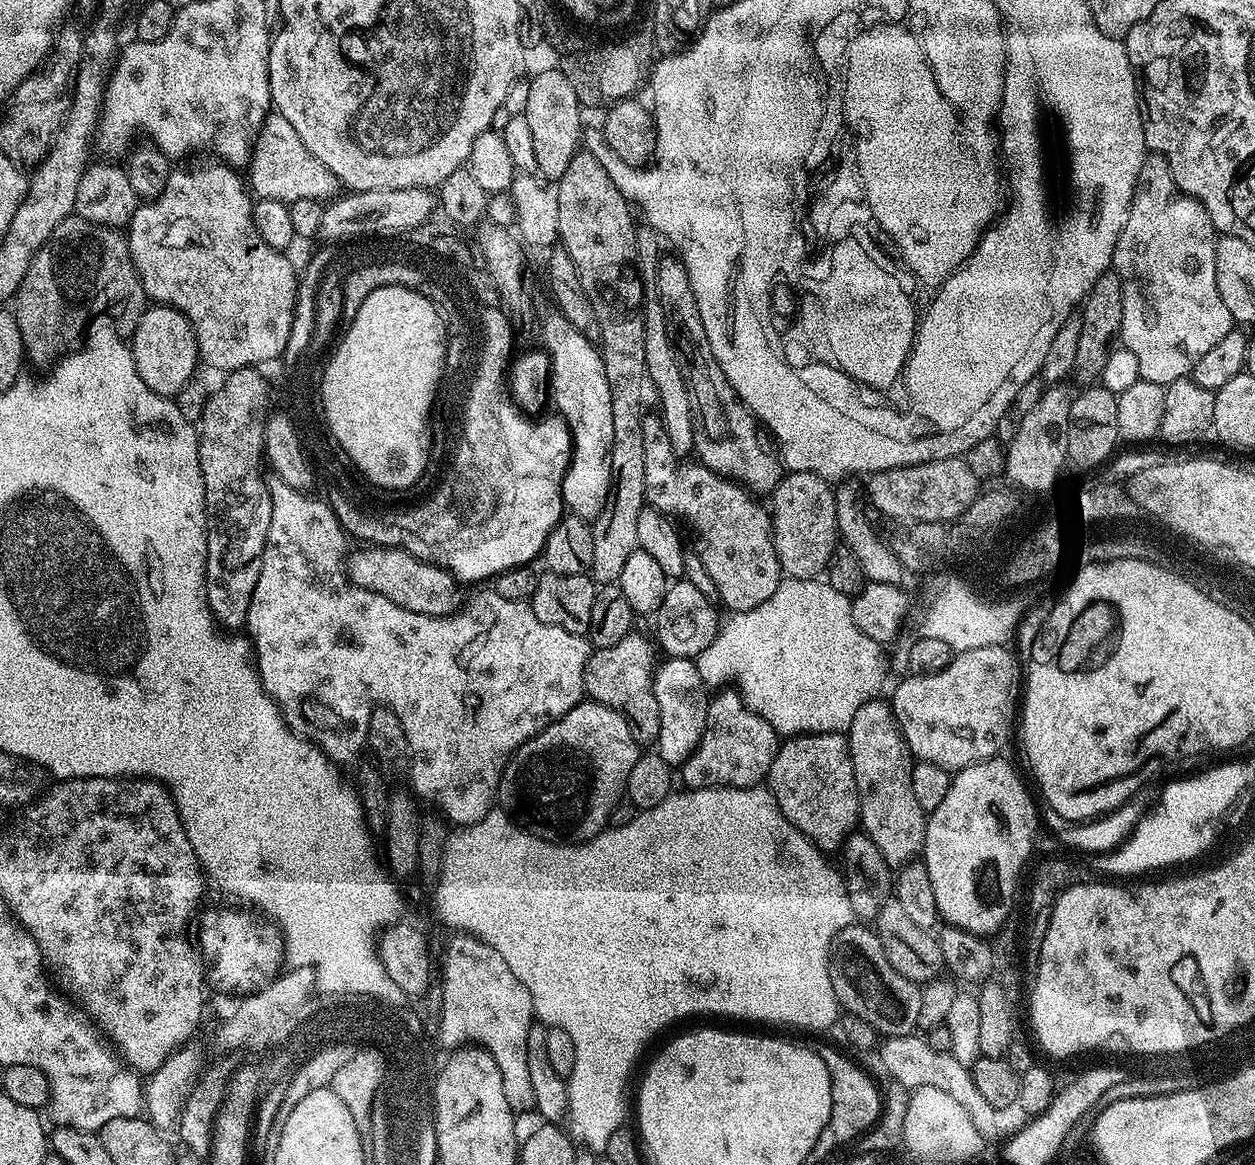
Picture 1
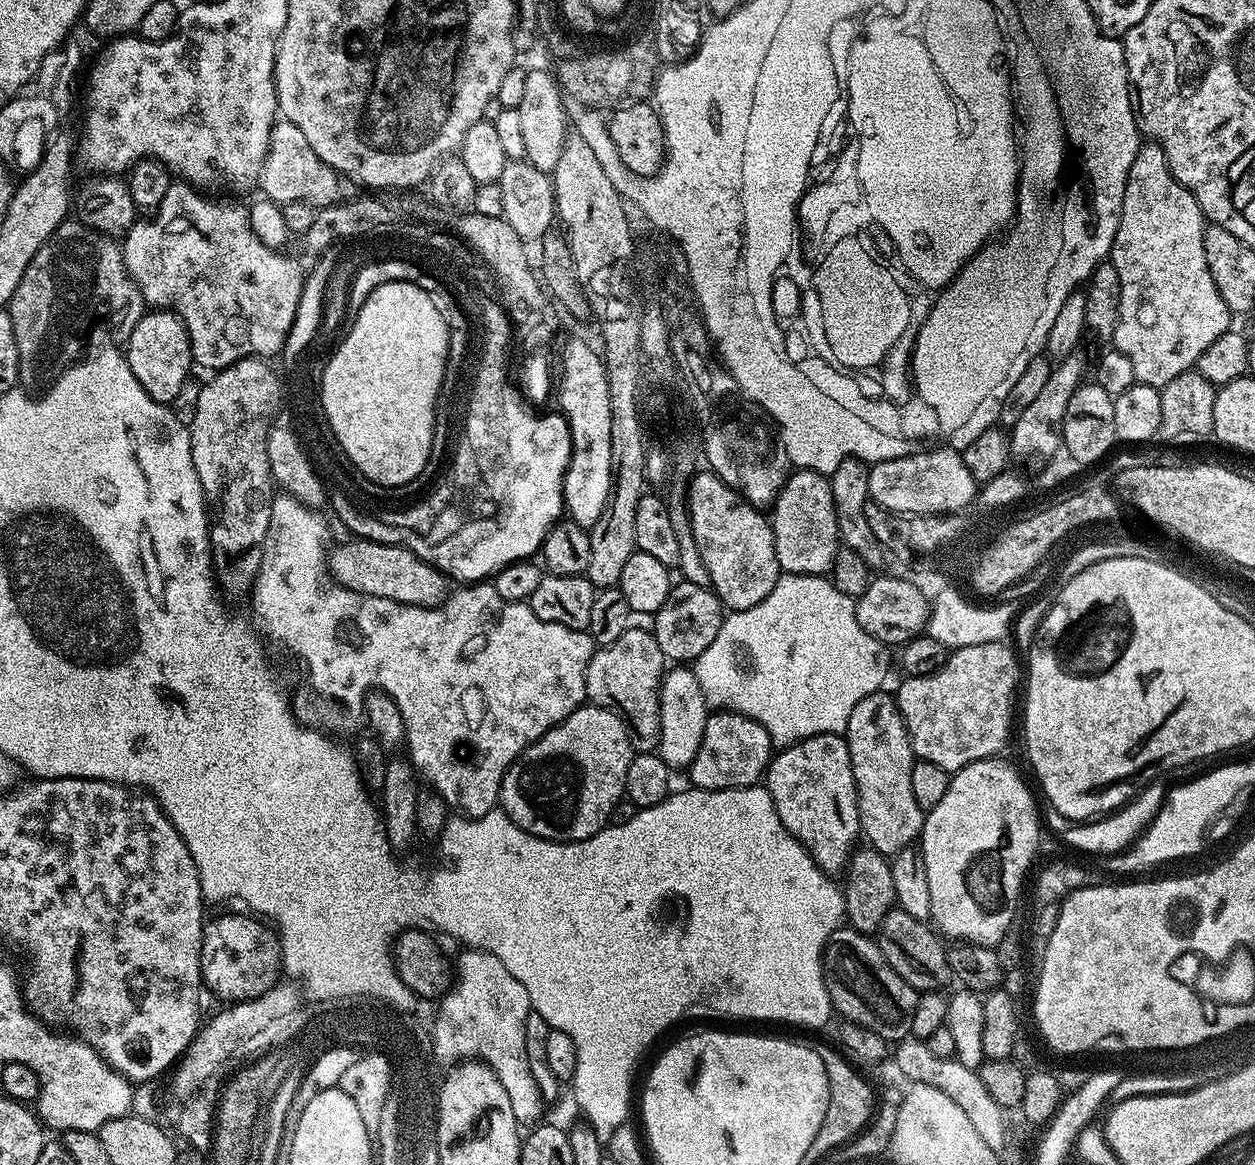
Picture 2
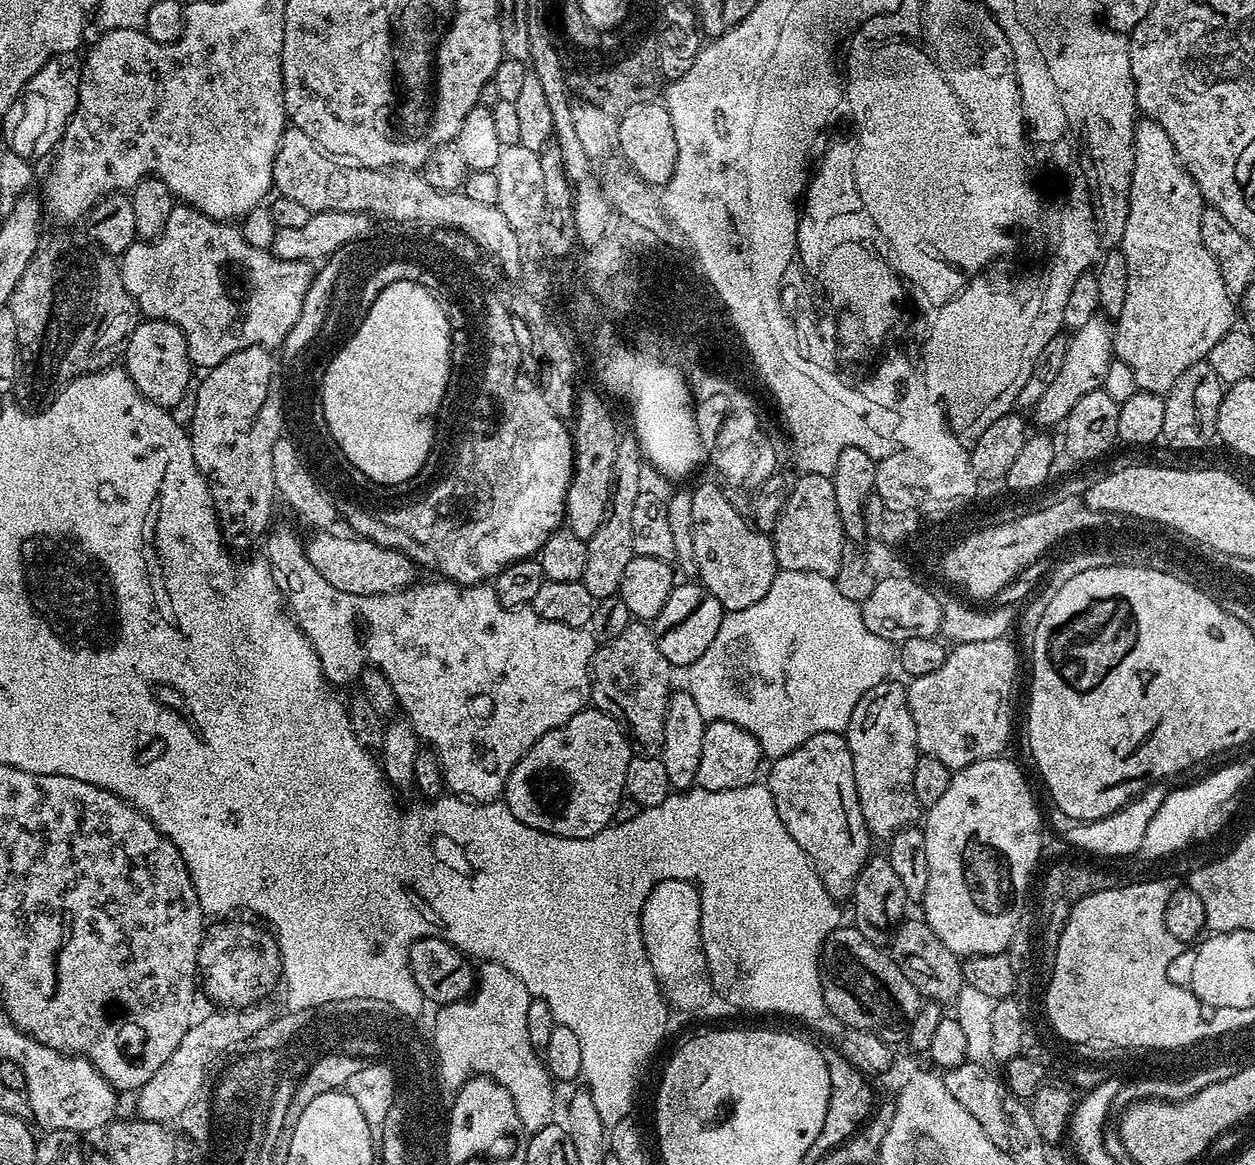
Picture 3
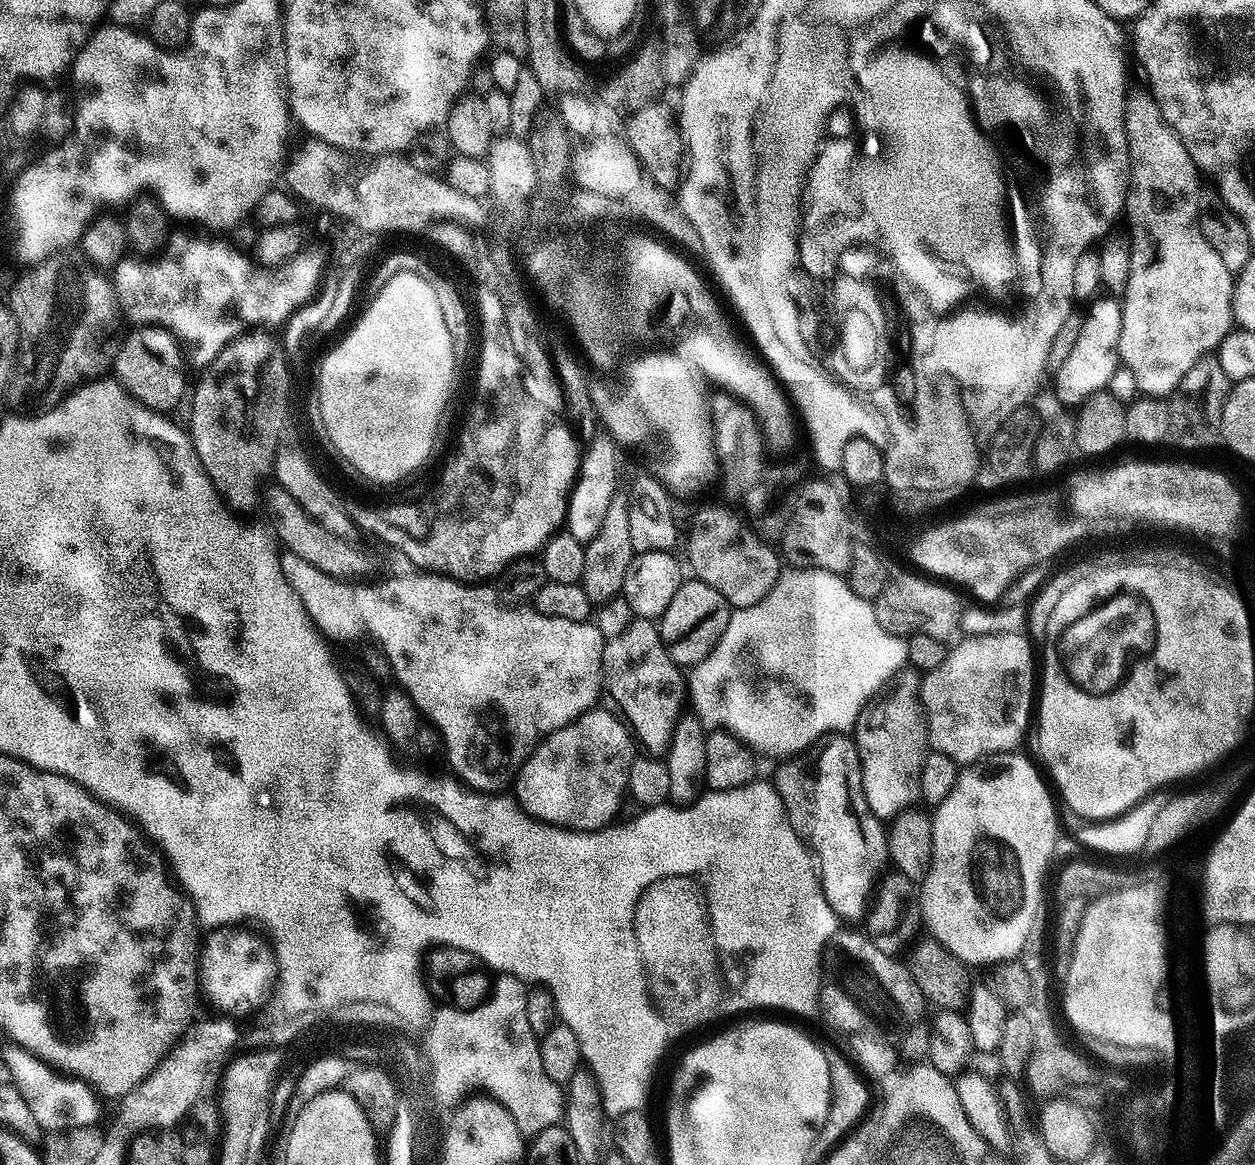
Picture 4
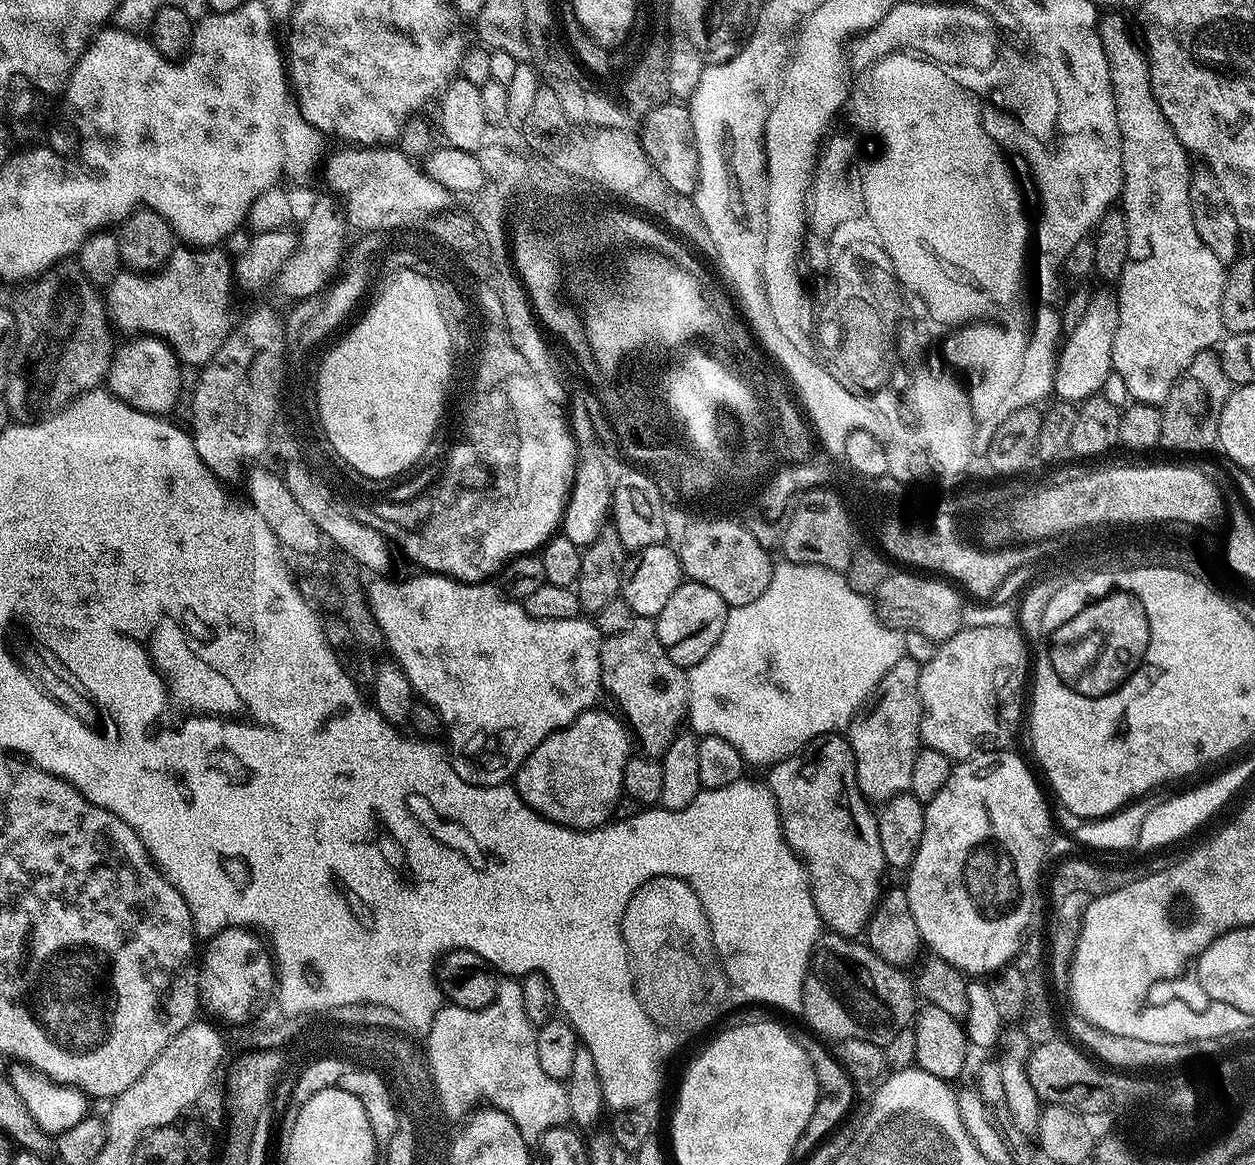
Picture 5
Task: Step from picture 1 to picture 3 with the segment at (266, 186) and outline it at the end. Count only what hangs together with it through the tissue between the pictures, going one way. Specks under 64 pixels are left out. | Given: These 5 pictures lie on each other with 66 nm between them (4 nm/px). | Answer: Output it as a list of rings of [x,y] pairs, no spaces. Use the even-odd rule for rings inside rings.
[[[285,127],[278,154],[274,158],[273,189],[279,195],[299,202],[313,214],[324,211],[361,212],[369,208],[383,217],[402,220],[429,220],[440,222],[442,228],[455,228],[469,236],[474,220],[484,214],[502,214],[495,203],[475,200],[464,190],[444,192],[436,189],[423,174],[399,166],[391,170],[362,168],[351,162],[341,162],[312,141],[300,128]]]

